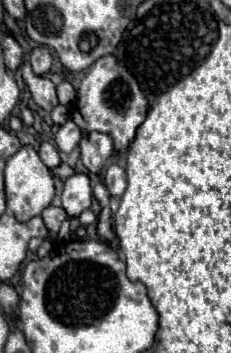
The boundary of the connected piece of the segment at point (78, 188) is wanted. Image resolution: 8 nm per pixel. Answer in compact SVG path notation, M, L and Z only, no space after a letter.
M73 173L71 177L65 179L65 189L61 195L63 209L71 215L77 217L81 211L91 207L93 201L93 189L87 173Z

